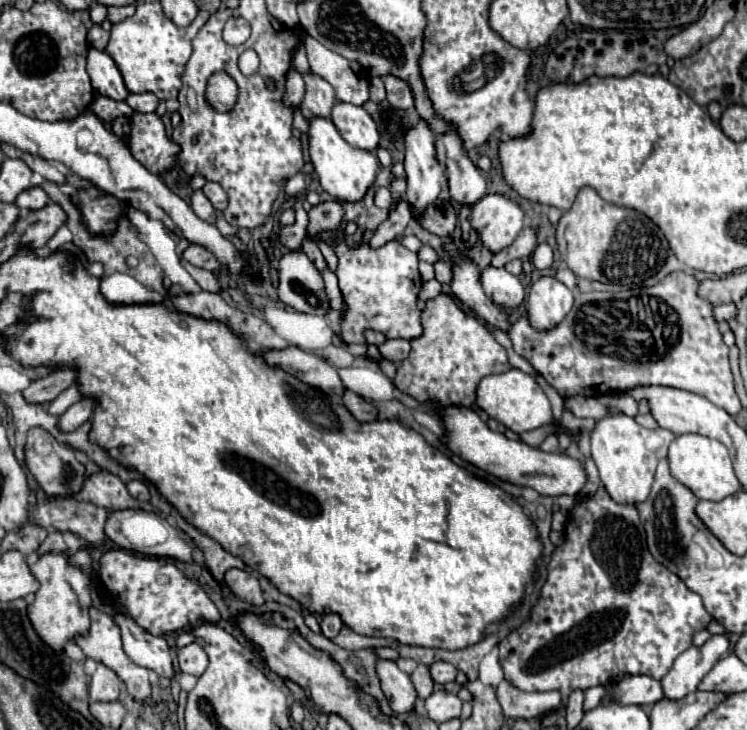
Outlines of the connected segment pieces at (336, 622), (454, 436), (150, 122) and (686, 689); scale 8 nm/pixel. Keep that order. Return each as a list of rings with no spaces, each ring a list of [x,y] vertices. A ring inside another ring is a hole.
[[[326,614],[320,622],[320,628],[322,628],[322,634],[326,638],[334,638],[342,628],[342,620],[340,620],[338,614]]]
[[[452,406],[444,412],[442,418],[448,434],[442,438],[444,444],[458,454],[462,460],[478,466],[480,470],[518,484],[518,486],[530,486],[534,488],[538,494],[542,496],[562,496],[562,494],[578,494],[584,484],[588,482],[586,470],[582,466],[580,460],[570,458],[566,454],[548,454],[548,452],[540,452],[532,446],[526,446],[524,442],[516,442],[516,440],[508,440],[504,434],[500,432],[492,432],[484,420],[480,420],[480,416],[470,410],[470,408],[460,408],[460,406]]]
[[[136,112],[132,116],[130,150],[152,174],[160,174],[162,170],[176,166],[178,146],[166,136],[164,124],[156,114]]]
[[[712,636],[704,646],[688,648],[676,660],[672,670],[660,680],[666,700],[680,700],[694,692],[698,682],[712,670],[712,666],[728,652],[726,636]]]

